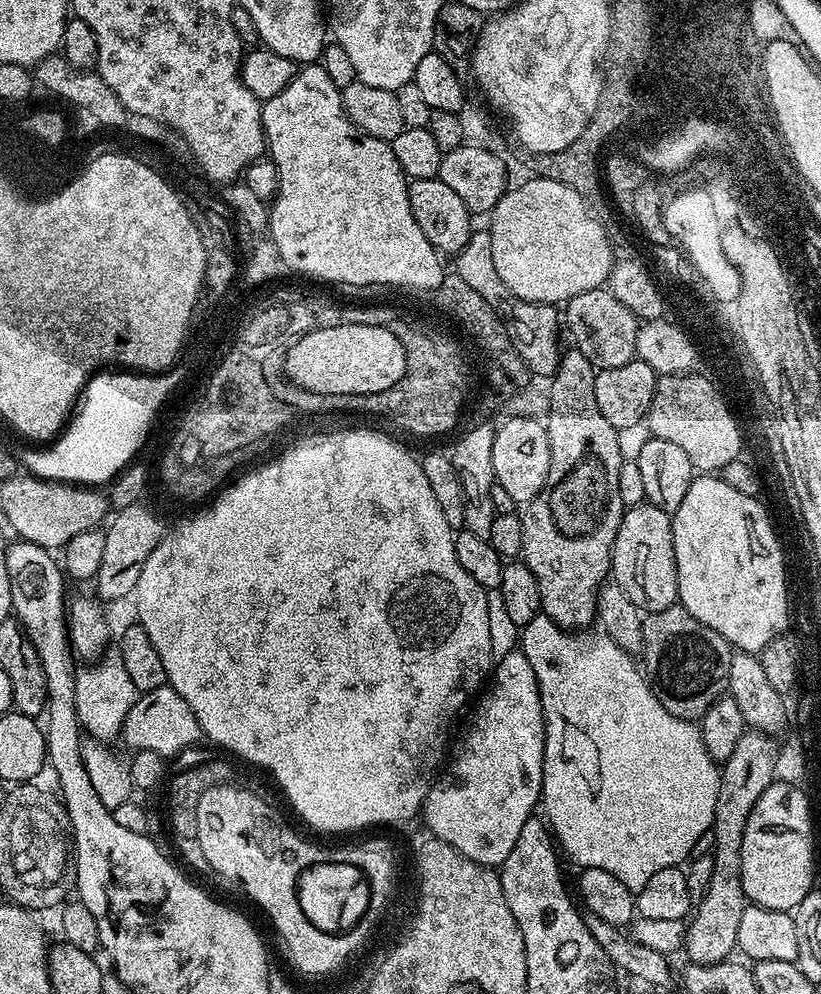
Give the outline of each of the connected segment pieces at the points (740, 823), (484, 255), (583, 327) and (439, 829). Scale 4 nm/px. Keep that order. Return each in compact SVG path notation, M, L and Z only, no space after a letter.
M753 730L745 731L742 738L738 738L738 746L734 746L734 754L723 761L720 768L720 785L718 786L718 802L714 806L714 818L710 829L710 841L716 849L711 849L714 858L714 875L710 880L710 890L695 905L684 933L683 951L688 951L688 960L694 964L723 964L729 959L731 952L737 951L738 921L742 918L742 910L746 907L744 891L742 890L742 834L746 834L746 822L762 794L777 779L776 757L778 744L771 735Z
M473 231L472 237L466 242L466 246L462 246L462 250L455 253L454 260L456 260L454 272L460 275L467 285L471 285L471 289L482 294L483 298L486 298L486 302L494 308L503 320L509 338L512 339L513 346L527 371L533 377L551 378L555 376L562 355L562 347L560 348L562 316L557 305L526 302L522 298L510 294L510 290L506 290L502 278L498 278L498 270L494 270L491 231Z
M595 288L575 295L564 306L564 322L579 351L601 368L626 365L635 357L640 322L628 307L614 298L606 288Z
M522 650L515 651L508 652L501 660L499 657L495 661L494 671L490 676L490 687L479 697L479 700L481 699L480 705L477 706L476 717L472 720L472 729L465 734L464 745L457 750L456 757L452 760L452 765L450 765L450 760L447 767L443 769L442 775L433 783L431 790L428 792L428 797L424 800L422 809L422 821L424 820L425 826L432 831L429 833L435 839L454 846L454 850L458 850L458 854L462 854L479 864L489 866L499 866L506 862L506 857L509 856L510 850L514 850L514 842L518 839L522 825L534 815L542 800L542 782L544 781L544 715L542 714L542 698L538 690L538 678L534 678L534 669L530 666L530 658L526 658L526 654Z

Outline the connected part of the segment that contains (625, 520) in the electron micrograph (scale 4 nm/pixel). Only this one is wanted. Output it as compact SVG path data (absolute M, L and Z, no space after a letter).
M647 502L625 511L614 538L610 576L615 584L626 590L626 598L630 598L630 602L645 614L666 610L677 603L680 591L669 513Z

